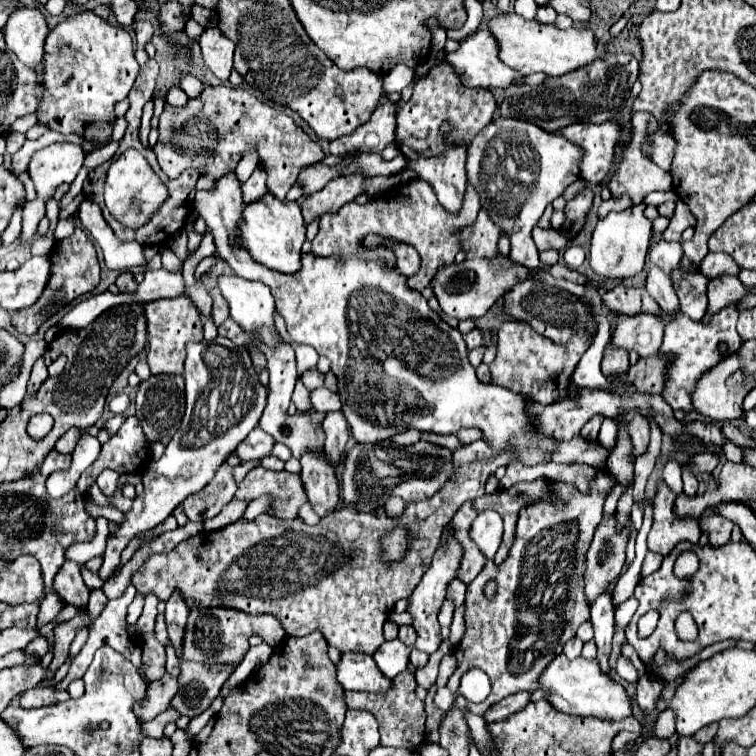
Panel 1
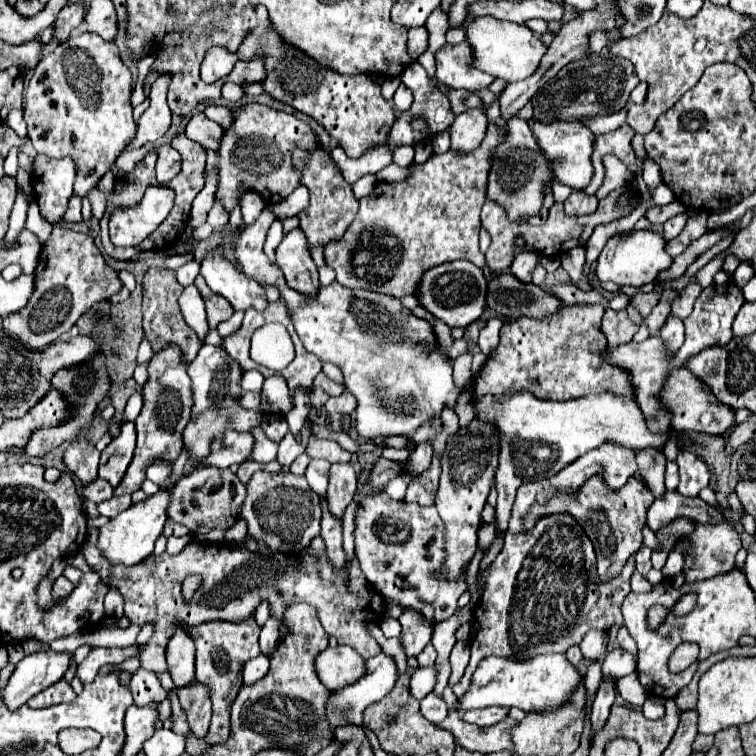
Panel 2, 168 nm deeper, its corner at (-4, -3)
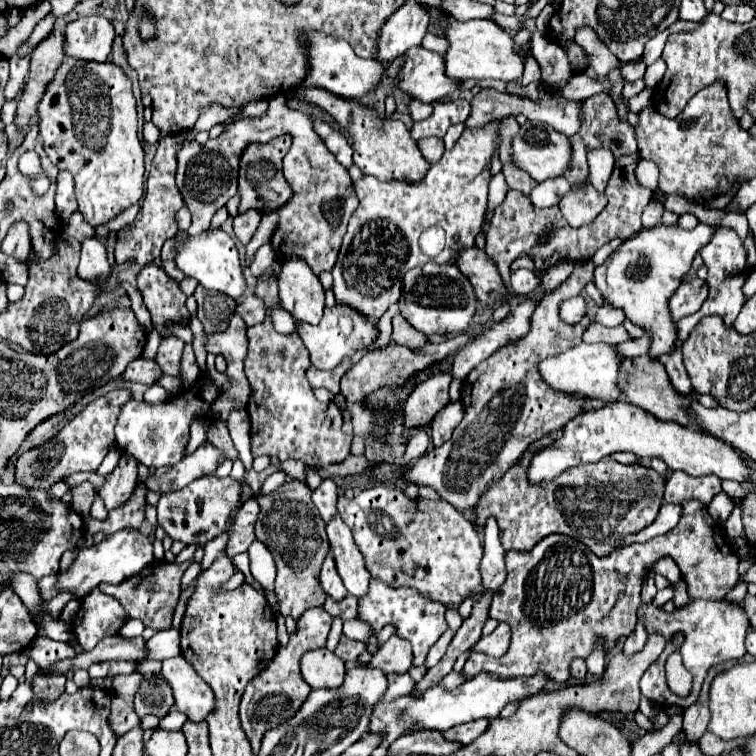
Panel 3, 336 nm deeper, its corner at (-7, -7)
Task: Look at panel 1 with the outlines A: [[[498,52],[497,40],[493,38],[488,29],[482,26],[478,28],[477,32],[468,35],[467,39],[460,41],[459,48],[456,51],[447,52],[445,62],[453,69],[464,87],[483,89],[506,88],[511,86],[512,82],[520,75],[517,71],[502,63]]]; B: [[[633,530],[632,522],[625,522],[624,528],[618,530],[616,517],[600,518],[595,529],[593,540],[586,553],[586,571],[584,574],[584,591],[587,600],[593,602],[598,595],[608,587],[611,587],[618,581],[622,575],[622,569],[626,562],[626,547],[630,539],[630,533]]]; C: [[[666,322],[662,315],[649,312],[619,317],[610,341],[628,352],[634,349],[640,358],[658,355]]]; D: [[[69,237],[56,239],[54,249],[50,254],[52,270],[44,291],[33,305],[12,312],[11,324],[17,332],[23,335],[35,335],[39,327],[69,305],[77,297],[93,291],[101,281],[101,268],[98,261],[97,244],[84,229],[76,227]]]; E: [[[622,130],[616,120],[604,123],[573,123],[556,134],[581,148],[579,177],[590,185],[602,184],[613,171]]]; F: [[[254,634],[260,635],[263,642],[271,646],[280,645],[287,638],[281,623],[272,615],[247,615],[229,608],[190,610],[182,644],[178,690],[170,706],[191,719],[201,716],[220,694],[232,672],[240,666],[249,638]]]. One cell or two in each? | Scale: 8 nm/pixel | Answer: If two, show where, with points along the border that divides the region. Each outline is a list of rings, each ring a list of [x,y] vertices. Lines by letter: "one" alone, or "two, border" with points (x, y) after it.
A: one
B: one
C: one
D: one
E: one
F: two, border (182, 660), (193, 660), (206, 664), (228, 664), (234, 669)

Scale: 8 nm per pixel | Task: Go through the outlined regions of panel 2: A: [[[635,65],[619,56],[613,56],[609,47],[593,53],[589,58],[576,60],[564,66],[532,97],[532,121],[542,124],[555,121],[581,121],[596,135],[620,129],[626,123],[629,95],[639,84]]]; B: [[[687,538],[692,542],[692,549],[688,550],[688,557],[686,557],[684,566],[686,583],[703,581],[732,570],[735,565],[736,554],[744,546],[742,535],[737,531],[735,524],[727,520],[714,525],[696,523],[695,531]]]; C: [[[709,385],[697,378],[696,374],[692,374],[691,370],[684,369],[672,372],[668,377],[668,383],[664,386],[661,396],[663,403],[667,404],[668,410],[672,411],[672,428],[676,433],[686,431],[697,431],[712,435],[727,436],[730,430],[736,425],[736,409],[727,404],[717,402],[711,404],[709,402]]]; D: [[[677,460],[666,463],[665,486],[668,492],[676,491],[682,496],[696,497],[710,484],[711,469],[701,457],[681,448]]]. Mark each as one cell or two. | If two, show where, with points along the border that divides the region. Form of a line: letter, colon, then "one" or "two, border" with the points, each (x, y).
A: two, border (625, 108), (623, 107), (618, 111), (603, 116), (579, 120)
B: one
C: one
D: two, border (676, 460), (679, 479), (676, 490)

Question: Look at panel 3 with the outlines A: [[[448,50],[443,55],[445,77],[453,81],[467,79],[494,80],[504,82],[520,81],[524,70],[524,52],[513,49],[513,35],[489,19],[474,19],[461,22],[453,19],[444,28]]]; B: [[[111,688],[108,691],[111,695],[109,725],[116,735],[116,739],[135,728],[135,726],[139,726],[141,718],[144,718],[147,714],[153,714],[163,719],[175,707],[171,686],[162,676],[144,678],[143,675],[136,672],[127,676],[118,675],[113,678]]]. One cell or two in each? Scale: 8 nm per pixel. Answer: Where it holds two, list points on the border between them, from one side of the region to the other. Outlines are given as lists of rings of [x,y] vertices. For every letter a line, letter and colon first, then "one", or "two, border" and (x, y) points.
A: one
B: two, border (143, 677), (136, 687), (132, 701), (133, 710), (140, 719)

